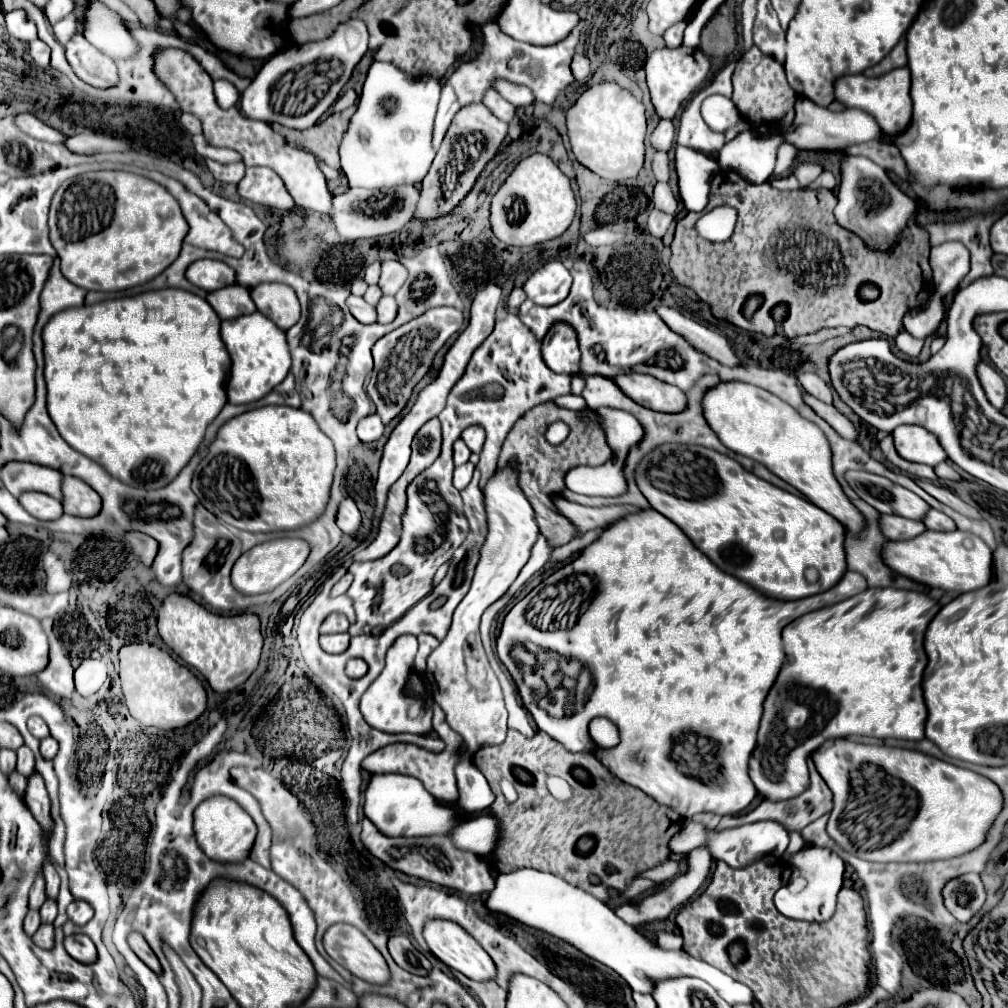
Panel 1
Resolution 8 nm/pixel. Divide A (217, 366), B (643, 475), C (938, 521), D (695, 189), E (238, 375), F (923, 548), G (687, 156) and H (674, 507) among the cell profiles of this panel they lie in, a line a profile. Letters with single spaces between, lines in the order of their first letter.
A
B H
C
D G
E
F

